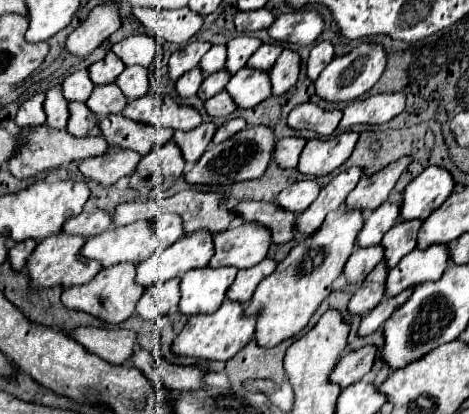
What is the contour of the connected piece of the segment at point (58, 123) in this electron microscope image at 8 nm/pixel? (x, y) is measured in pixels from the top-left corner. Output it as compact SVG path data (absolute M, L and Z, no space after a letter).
M53 86L47 94L45 94L45 102L43 102L43 110L47 114L47 120L45 124L49 128L55 128L55 130L63 130L69 116L67 116L67 100L63 98L61 94L61 88L59 86Z

